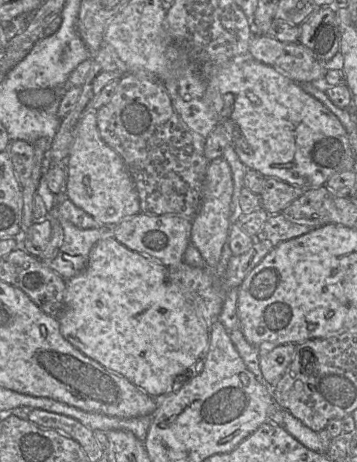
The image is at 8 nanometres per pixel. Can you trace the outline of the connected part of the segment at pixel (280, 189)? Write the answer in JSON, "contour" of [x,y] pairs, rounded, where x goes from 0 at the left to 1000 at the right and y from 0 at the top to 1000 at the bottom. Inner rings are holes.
{"contour":[[[745,383],[742,400],[728,420],[731,448],[754,463],[776,463],[818,435],[852,418],[846,407],[829,405],[770,383]]]}

